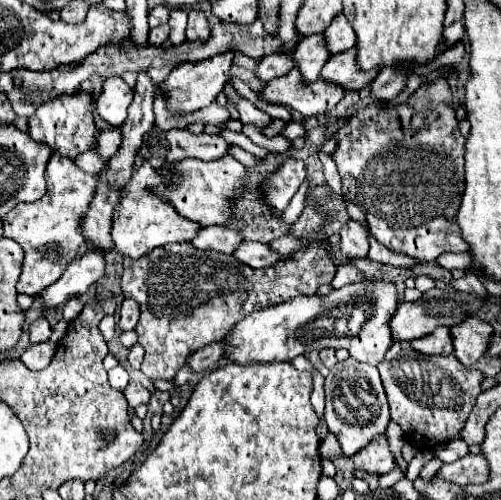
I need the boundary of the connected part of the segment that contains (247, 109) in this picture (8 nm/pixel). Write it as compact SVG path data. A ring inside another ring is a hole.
M225 86L225 94L233 100L237 112L239 112L239 120L243 124L255 124L259 128L265 128L269 122L271 122L271 116L261 112L255 104L251 104L247 98L241 98L231 86Z

